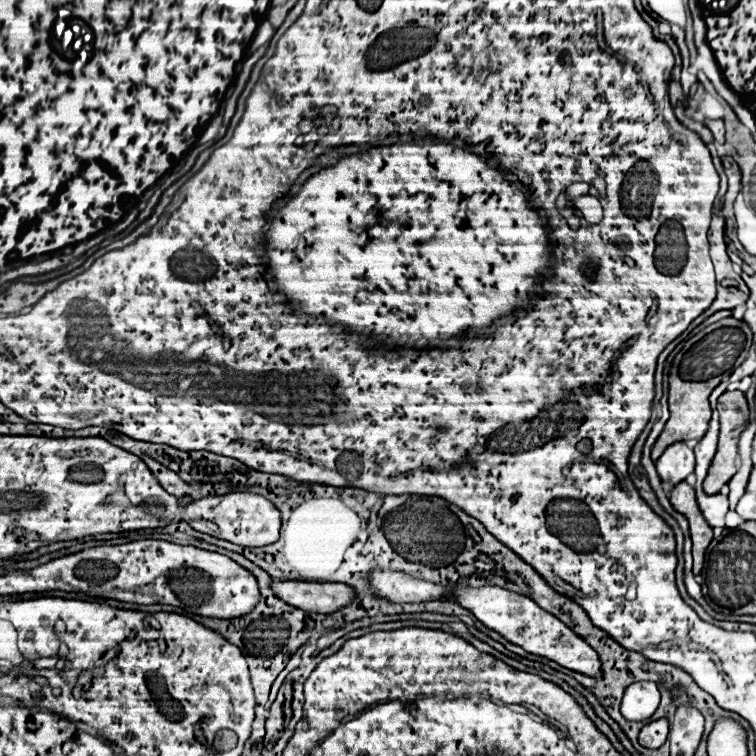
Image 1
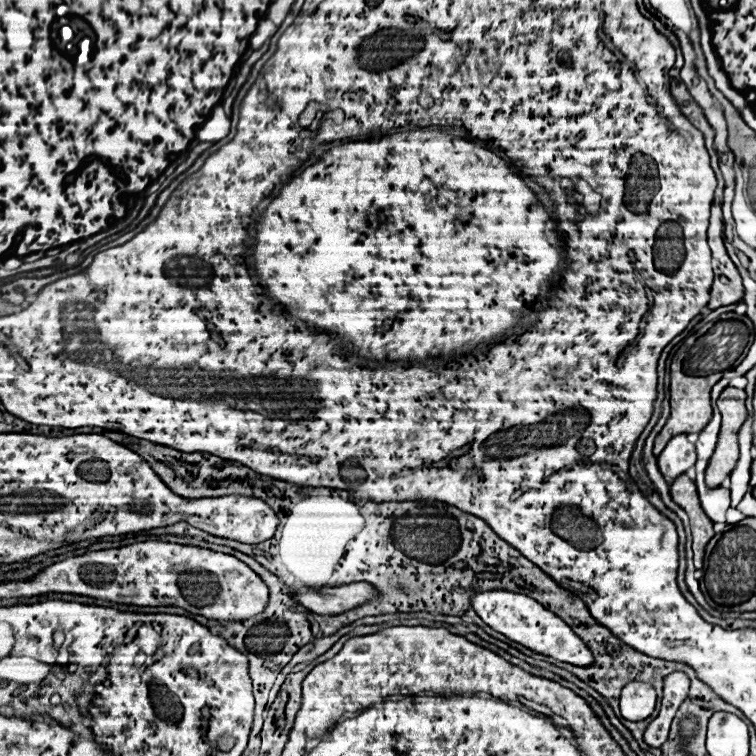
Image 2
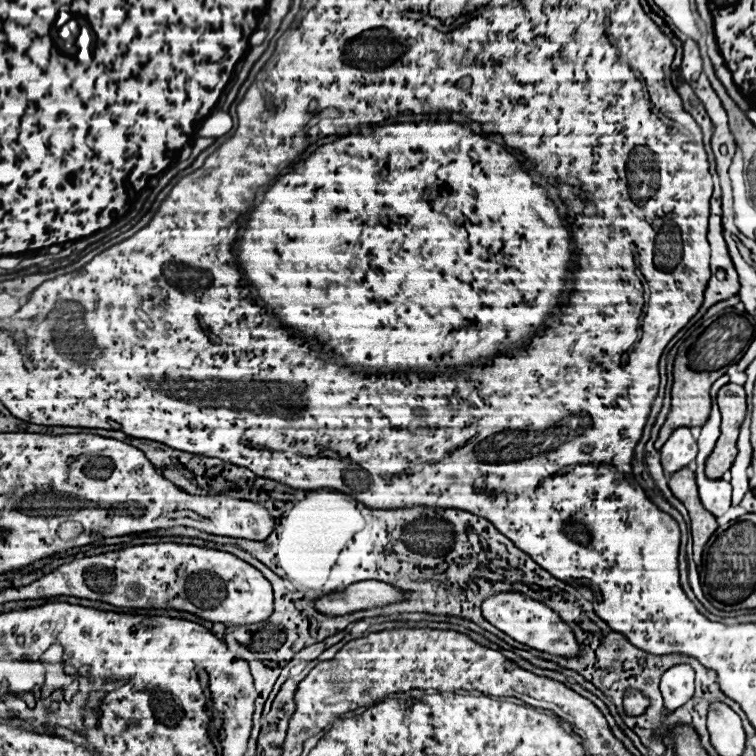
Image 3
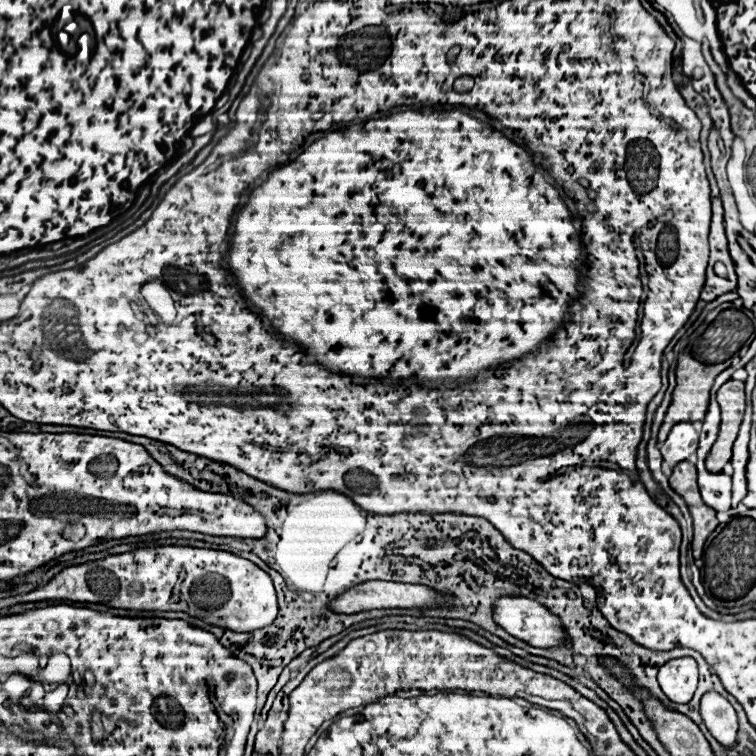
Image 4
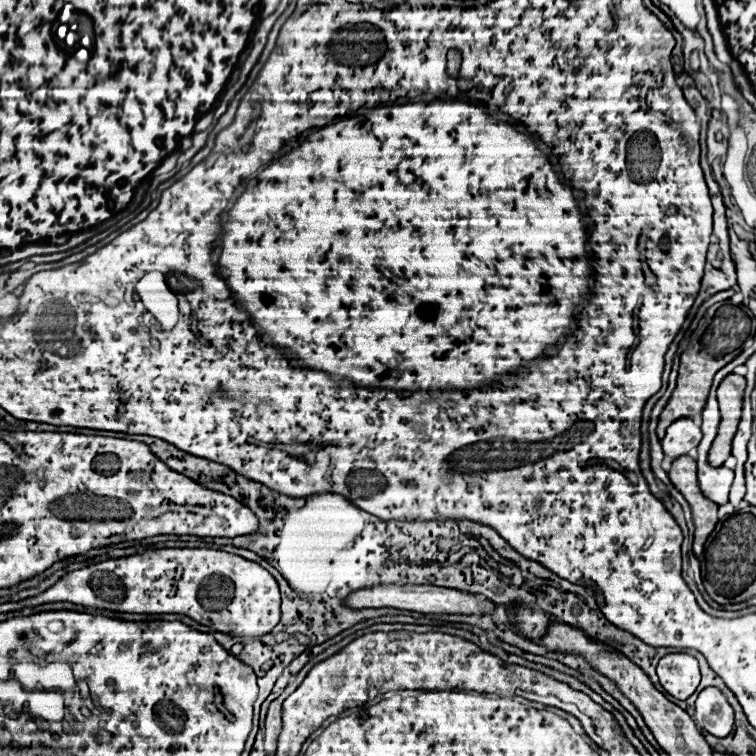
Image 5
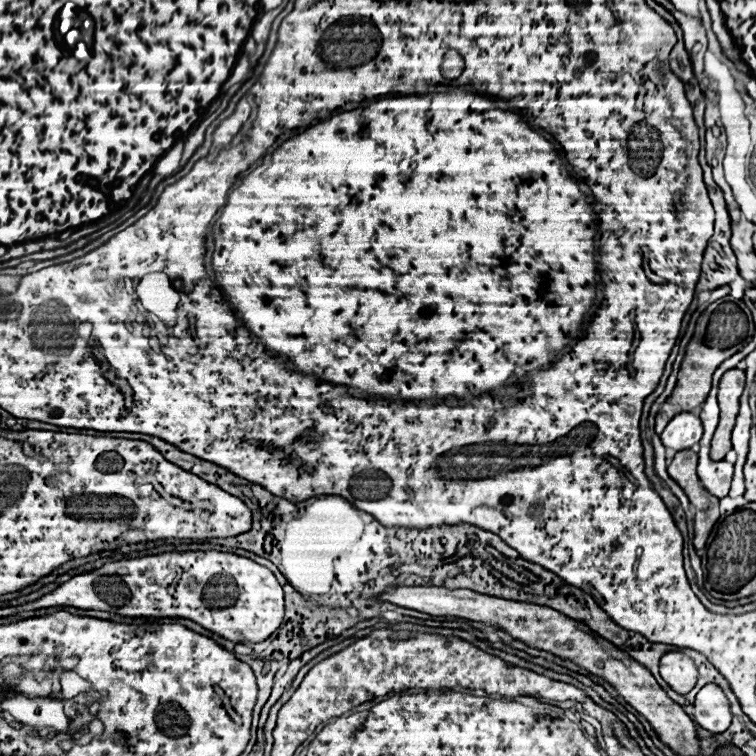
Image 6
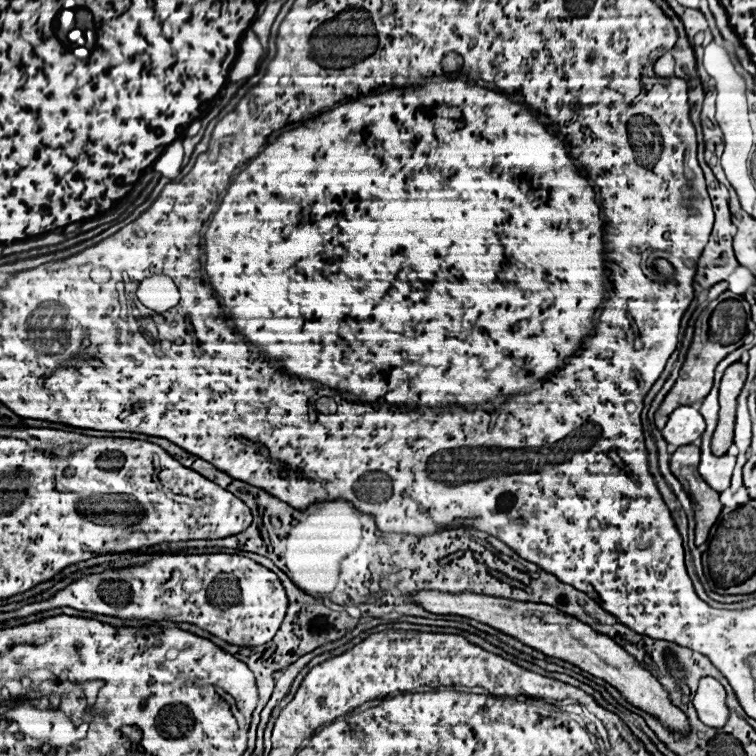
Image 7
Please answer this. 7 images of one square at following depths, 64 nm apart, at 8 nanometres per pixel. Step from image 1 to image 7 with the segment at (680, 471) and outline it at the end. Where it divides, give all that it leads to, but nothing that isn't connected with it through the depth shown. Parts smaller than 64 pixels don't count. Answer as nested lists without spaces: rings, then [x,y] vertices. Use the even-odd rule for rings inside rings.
[[[684,404],[670,414],[666,426],[662,428],[662,434],[668,444],[680,446],[680,444],[692,444],[696,438],[700,438],[704,428],[706,424],[700,410],[696,406]]]

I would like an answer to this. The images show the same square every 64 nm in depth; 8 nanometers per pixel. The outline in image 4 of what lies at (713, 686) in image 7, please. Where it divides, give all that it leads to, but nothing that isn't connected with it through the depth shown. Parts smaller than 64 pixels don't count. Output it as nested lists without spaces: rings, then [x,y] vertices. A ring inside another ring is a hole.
[[[706,692],[700,700],[700,718],[710,730],[710,734],[722,744],[722,746],[734,746],[736,744],[736,732],[738,732],[738,718],[730,702],[720,696],[718,692]]]

